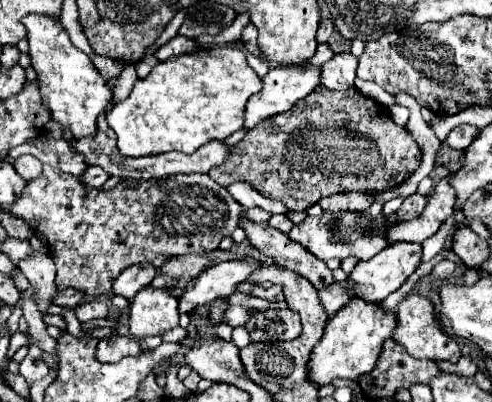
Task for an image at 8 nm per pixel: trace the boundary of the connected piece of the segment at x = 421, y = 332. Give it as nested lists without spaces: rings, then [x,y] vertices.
[[[407,295],[397,309],[397,329],[393,333],[393,339],[397,343],[401,343],[409,355],[417,357],[417,359],[447,359],[451,363],[457,363],[461,357],[461,347],[457,345],[457,341],[449,335],[445,335],[439,325],[437,325],[437,315],[433,311],[433,303],[429,297],[423,295]]]

